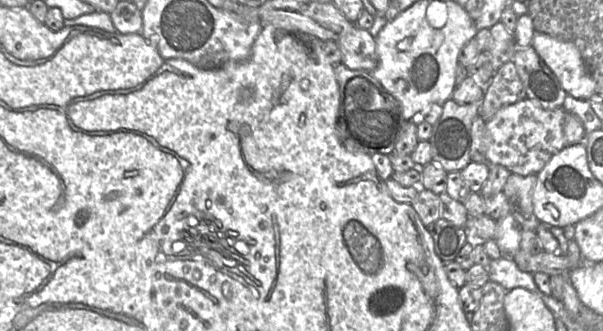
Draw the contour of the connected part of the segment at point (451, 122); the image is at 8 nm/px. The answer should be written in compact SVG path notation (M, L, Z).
M453 98L442 104L442 114L432 125L428 141L433 162L447 173L461 171L471 161L471 128L481 104L481 101L459 103Z

